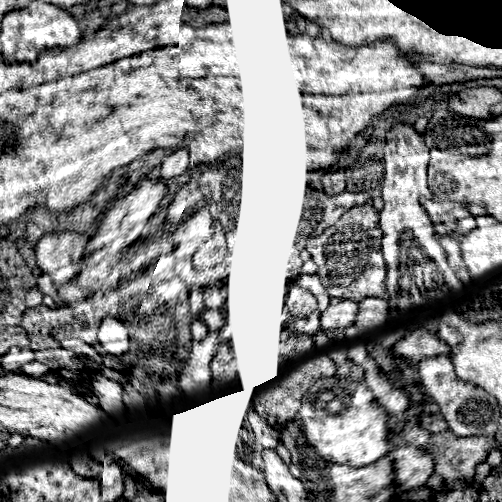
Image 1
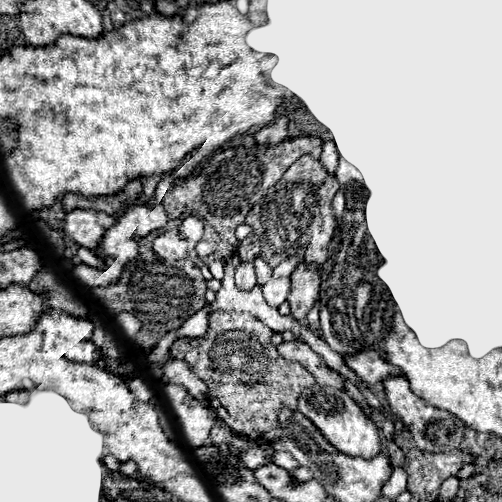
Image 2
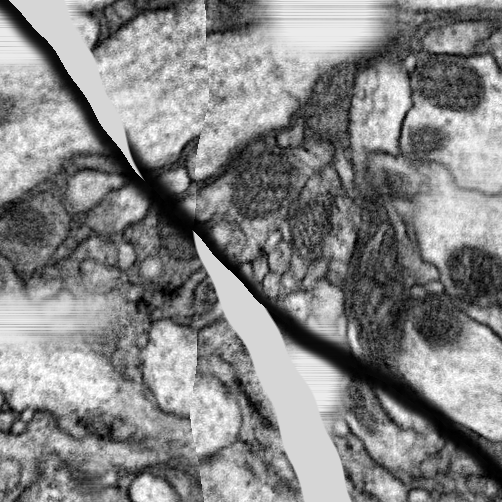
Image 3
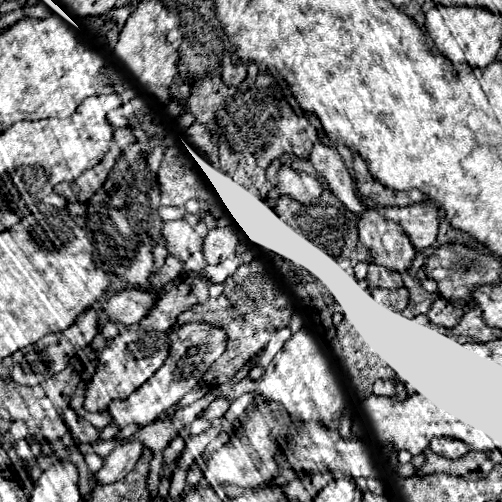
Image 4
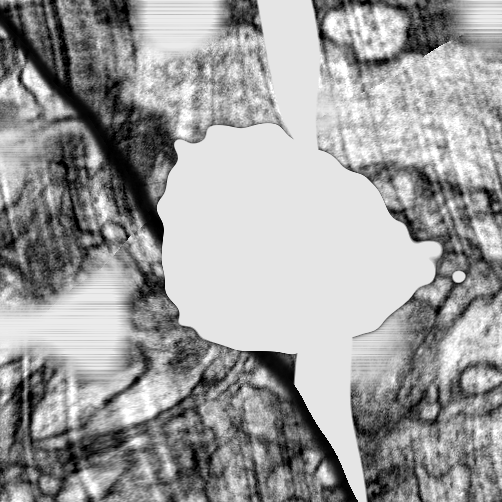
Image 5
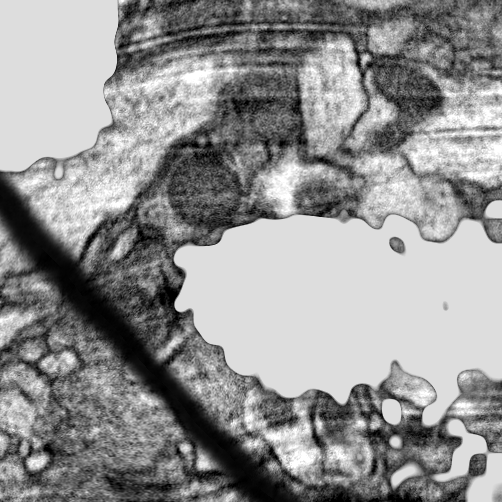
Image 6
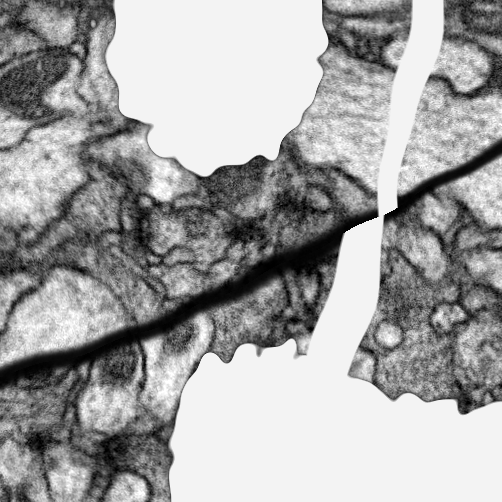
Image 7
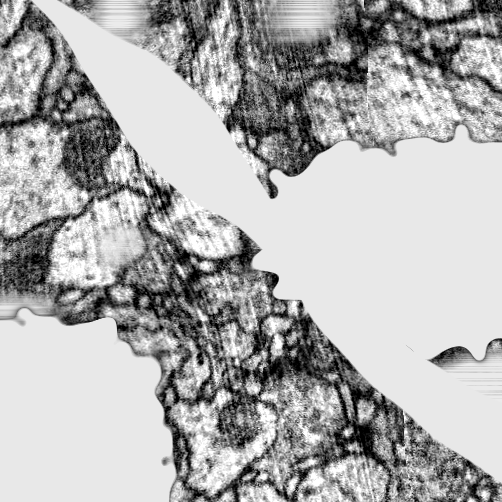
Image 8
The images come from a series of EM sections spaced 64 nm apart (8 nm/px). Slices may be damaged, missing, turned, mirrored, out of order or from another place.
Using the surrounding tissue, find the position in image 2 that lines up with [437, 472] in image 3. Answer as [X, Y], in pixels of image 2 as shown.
[388, 498]

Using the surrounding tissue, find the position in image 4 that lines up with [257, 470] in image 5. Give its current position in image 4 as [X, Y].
[243, 484]

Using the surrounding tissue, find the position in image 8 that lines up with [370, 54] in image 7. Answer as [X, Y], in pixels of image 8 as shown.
[442, 61]

